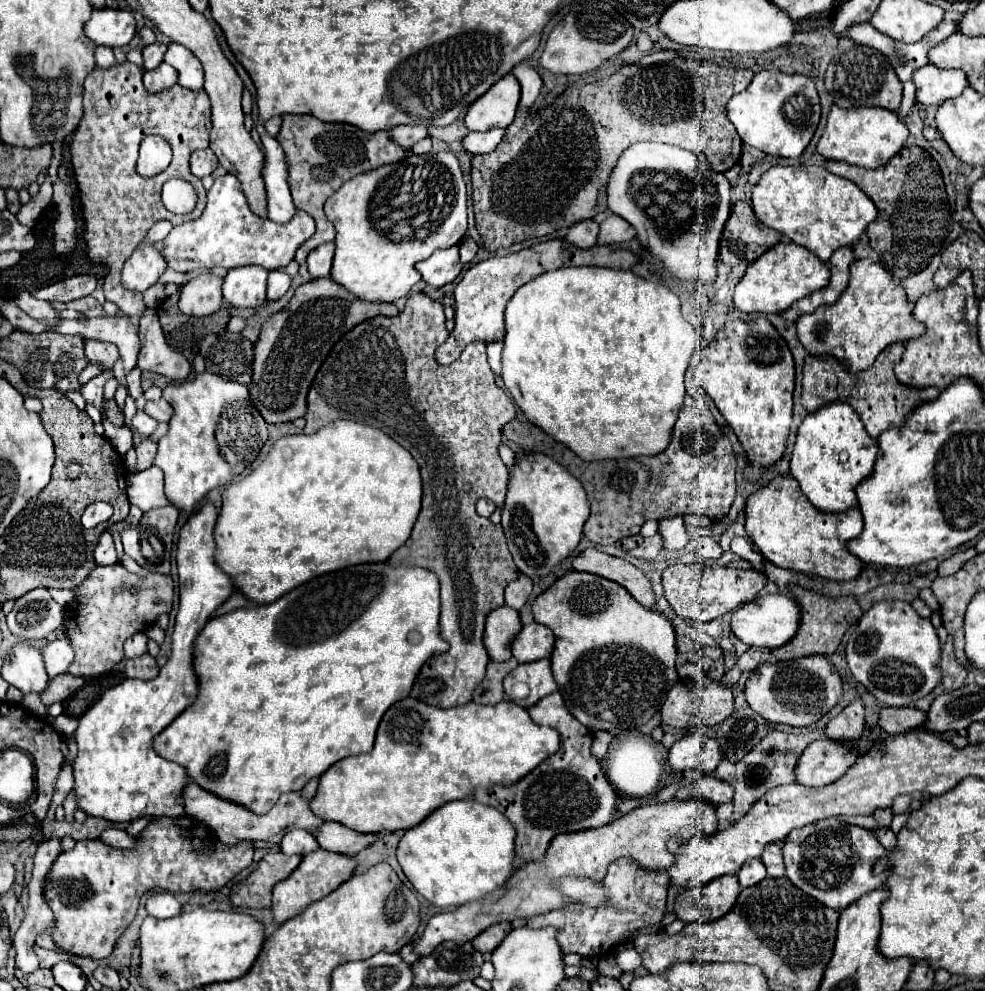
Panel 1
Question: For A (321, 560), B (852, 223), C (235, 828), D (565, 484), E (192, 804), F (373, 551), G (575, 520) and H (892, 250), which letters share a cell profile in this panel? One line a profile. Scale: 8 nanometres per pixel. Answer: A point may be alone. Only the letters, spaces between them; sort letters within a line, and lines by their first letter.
A F
B
C E
D G
H

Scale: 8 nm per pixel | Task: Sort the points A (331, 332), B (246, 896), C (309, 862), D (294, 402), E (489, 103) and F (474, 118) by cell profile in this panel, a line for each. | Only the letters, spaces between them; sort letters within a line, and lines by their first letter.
A D
B
C
E F

